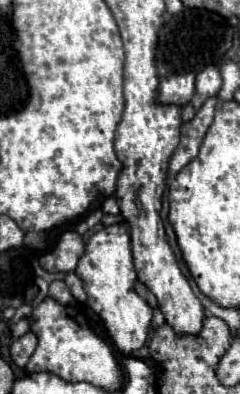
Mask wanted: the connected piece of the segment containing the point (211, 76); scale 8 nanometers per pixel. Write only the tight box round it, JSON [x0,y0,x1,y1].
[181,66,221,122]

